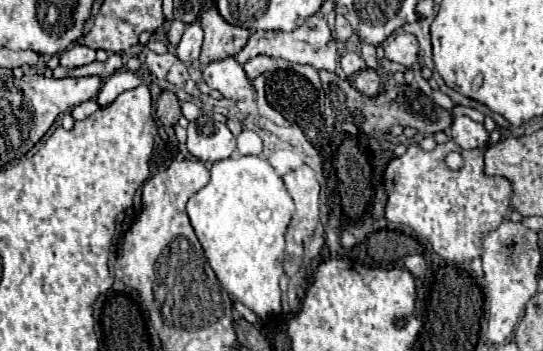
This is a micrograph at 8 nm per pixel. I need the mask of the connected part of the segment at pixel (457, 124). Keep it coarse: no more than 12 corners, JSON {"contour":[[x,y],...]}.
{"contour":[[454,116],[460,148],[486,148],[490,134],[468,116]]}

